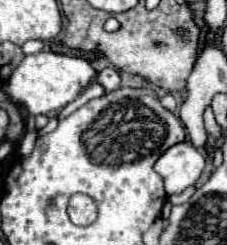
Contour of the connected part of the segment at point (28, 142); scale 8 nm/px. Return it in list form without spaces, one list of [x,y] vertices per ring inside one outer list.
[[[37,130],[31,132],[31,134],[25,134],[25,138],[21,140],[21,146],[19,146],[19,154],[21,154],[21,158],[27,158],[27,156],[33,152],[35,140],[37,140]]]

